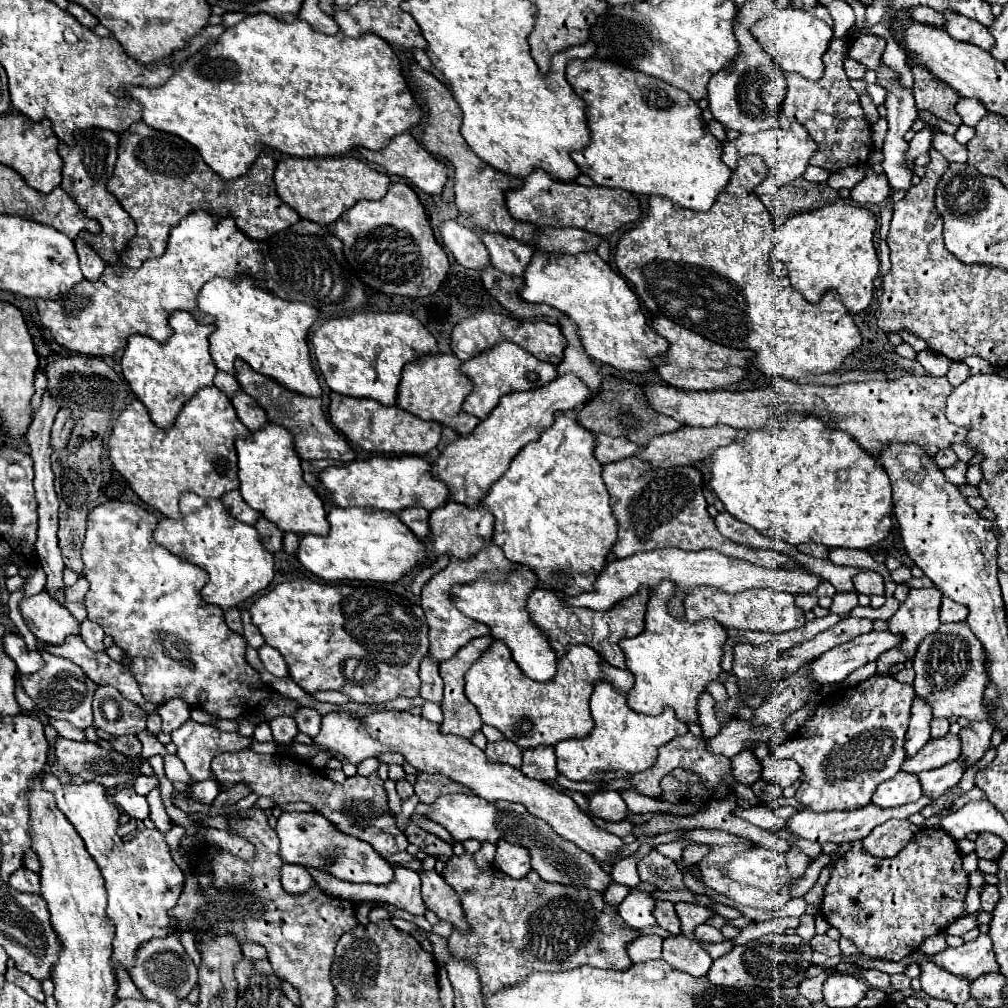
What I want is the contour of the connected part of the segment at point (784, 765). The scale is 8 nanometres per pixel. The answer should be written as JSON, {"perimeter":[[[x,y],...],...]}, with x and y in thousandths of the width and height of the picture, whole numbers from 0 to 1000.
{"perimeter":[[[761,749],[755,755],[755,761],[757,761],[755,772],[762,777],[769,777],[773,781],[787,779],[793,773],[793,765],[795,765],[795,761],[787,753],[773,753],[767,749]]]}

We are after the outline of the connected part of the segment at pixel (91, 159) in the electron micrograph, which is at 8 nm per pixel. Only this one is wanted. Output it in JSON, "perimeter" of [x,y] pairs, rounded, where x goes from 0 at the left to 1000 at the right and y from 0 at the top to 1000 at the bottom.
{"perimeter":[[[84,128],[74,132],[74,144],[59,142],[59,154],[63,158],[63,174],[68,178],[68,193],[72,199],[84,209],[86,215],[92,215],[100,221],[100,231],[92,233],[88,229],[80,229],[78,235],[84,237],[108,263],[120,265],[118,251],[126,243],[126,239],[134,233],[134,221],[130,219],[128,211],[118,203],[118,199],[104,188],[108,180],[108,170],[112,172],[116,160],[116,146],[118,134],[108,128]]]}

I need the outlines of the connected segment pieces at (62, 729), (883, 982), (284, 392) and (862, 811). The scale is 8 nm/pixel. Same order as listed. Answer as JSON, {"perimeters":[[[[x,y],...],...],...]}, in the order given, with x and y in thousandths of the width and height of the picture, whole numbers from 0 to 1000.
{"perimeters":[[[[49,713],[49,718],[58,726],[58,728],[65,733],[74,735],[84,735],[84,729],[82,725],[74,722],[70,717],[64,714]]],[[[853,960],[852,966],[866,979],[879,982],[884,979],[883,967],[870,961]]],[[[239,356],[233,358],[233,368],[235,368],[233,374],[235,374],[239,386],[243,386],[243,390],[247,390],[263,406],[267,418],[273,418],[275,422],[281,422],[291,430],[293,445],[299,455],[334,455],[340,459],[346,459],[352,455],[352,449],[348,447],[342,434],[336,432],[332,428],[332,424],[324,418],[316,394],[313,396],[313,394],[305,394],[305,392],[299,392],[293,388],[287,388],[281,382],[277,382],[273,376],[251,368]]],[[[914,791],[912,795],[908,797],[902,797],[902,799],[892,799],[892,801],[886,801],[886,803],[874,803],[866,797],[858,799],[858,801],[852,801],[852,803],[846,803],[846,805],[828,805],[828,807],[805,807],[803,803],[797,803],[797,805],[791,805],[781,816],[779,816],[779,822],[787,828],[787,830],[793,830],[793,832],[803,832],[803,834],[809,834],[813,838],[818,838],[818,836],[844,836],[844,834],[854,834],[858,832],[870,818],[882,814],[882,813],[900,813],[900,809],[904,807],[910,807],[912,803],[916,803],[918,799],[922,799],[922,793],[920,791]]]]}

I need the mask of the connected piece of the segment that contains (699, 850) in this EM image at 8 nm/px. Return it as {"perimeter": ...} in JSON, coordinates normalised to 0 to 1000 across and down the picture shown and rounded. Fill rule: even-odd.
{"perimeter":[[[684,838],[678,842],[678,852],[672,854],[672,860],[678,864],[686,858],[691,858],[695,850],[699,850],[701,846],[703,846],[703,838]]]}

